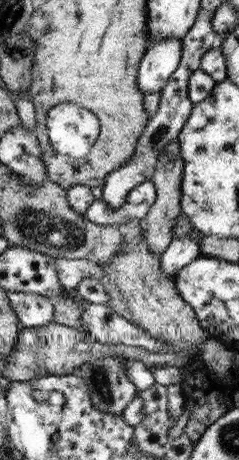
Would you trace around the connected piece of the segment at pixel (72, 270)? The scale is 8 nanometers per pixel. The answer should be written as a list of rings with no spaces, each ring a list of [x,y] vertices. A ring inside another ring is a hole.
[[[58,258],[56,260],[57,272],[60,284],[67,290],[75,289],[80,281],[84,281],[84,277],[98,277],[102,280],[104,270],[102,266],[92,260],[84,260],[84,258]]]

